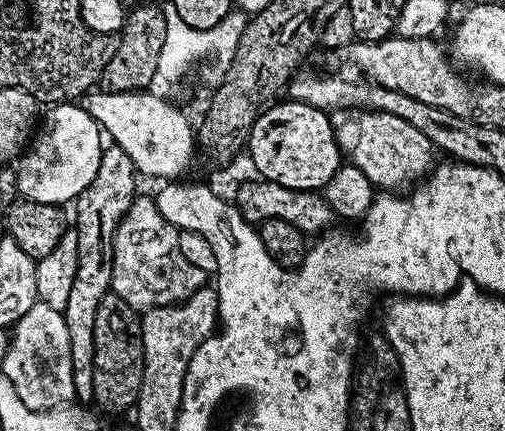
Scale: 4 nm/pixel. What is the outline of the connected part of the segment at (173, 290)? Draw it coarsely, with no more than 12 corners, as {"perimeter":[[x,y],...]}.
{"perimeter":[[138,195],[111,247],[111,290],[132,310],[208,285],[179,231]]}

